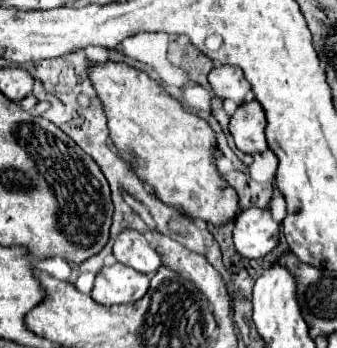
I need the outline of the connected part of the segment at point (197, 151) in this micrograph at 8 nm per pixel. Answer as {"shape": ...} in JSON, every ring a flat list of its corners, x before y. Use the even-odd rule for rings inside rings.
{"shape":[[94,63,90,69,94,89,104,105,108,117,110,141,118,149,118,157,134,171,134,175,154,189,154,197,162,203,180,209,192,221,204,221,214,227,224,227,234,221,238,215,238,193,230,187,216,169,216,133,212,127,200,119,196,113,190,113,182,103,172,97,162,85,150,79,144,71,138,71,126,63]]}

